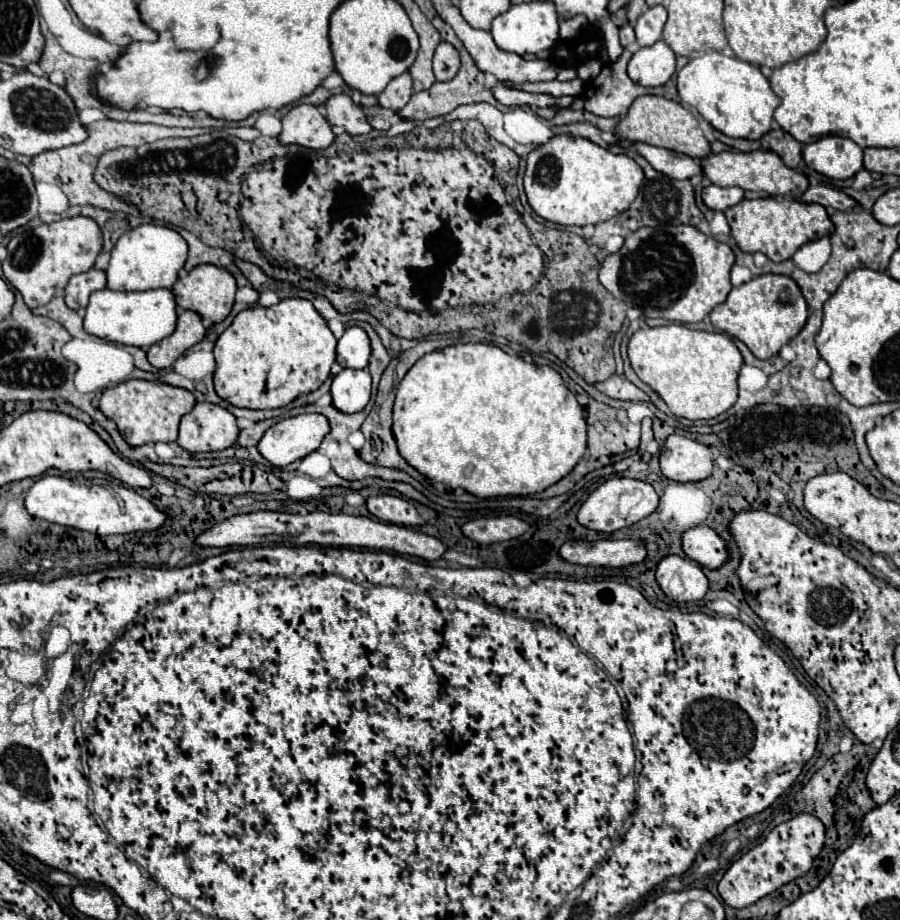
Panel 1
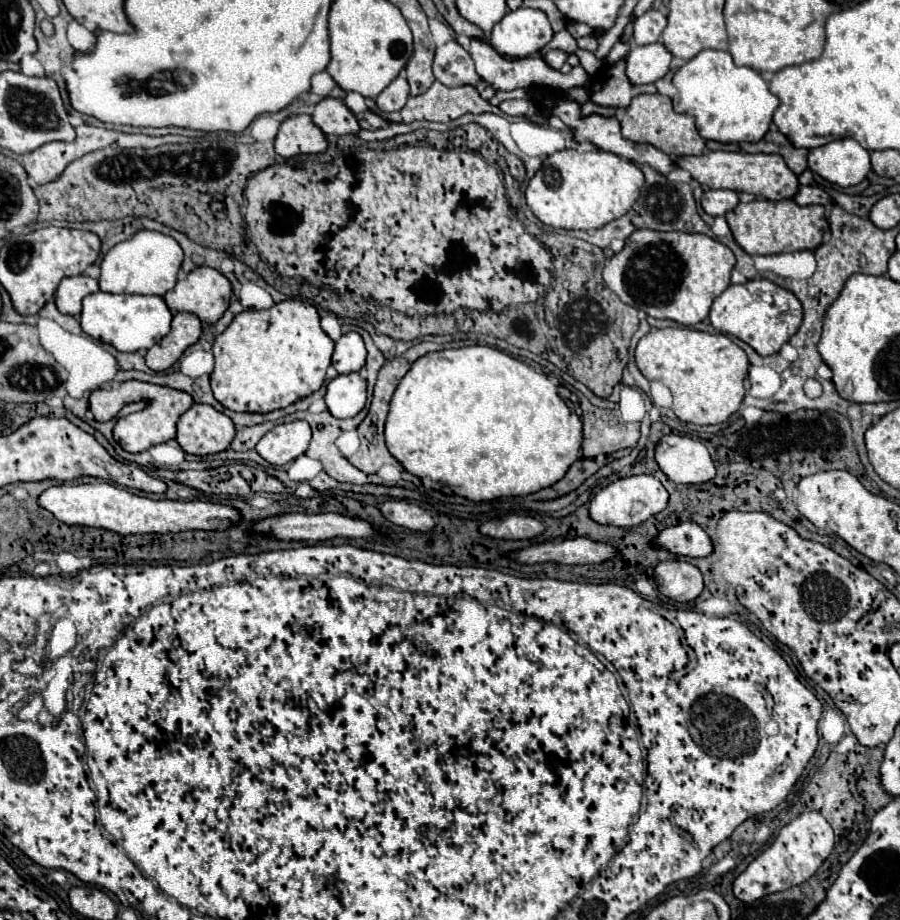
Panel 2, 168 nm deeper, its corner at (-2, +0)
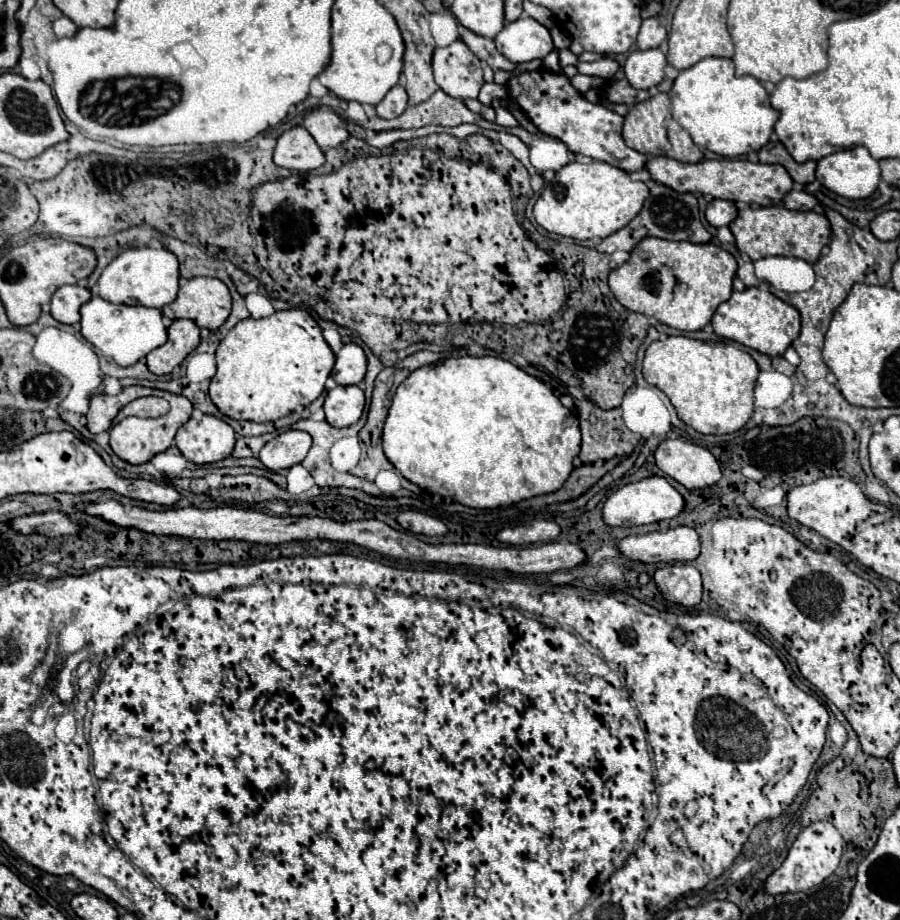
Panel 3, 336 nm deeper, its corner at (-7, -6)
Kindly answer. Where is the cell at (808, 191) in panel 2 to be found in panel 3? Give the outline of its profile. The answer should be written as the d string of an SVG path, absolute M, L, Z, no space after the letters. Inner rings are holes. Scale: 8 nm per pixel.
M790 191L784 199L782 199L782 205L786 209L798 209L798 211L810 211L814 205L816 205L816 197L812 197L810 193L806 191Z

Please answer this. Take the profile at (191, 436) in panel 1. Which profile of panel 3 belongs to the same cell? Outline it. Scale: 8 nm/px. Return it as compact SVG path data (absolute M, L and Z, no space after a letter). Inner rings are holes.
M204 415L200 421L190 419L176 433L176 447L196 465L226 459L232 453L234 443L234 429L226 421L212 415Z

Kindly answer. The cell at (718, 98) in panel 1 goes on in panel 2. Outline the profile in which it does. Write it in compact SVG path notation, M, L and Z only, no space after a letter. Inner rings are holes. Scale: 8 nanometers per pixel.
M701 51L673 75L673 85L679 93L679 99L673 99L675 111L693 115L699 135L721 143L763 139L779 107L779 99L769 91L761 73L751 67L735 65L727 51Z

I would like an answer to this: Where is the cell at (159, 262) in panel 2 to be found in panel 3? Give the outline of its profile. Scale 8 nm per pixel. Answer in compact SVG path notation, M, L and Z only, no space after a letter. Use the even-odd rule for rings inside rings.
M138 247L128 249L122 255L118 255L114 261L108 263L108 267L102 271L98 279L100 297L110 303L122 303L122 305L144 305L144 307L156 307L162 309L164 305L172 303L178 293L178 259L168 249L152 249L152 247Z

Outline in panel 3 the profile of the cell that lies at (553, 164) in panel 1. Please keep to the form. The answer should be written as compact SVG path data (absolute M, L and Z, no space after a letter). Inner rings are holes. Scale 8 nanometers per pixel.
M604 161L592 163L568 163L564 165L552 183L542 191L534 205L534 219L548 233L584 239L604 239L622 227L626 227L642 209L648 197L648 187L642 181L634 181L626 171L608 165Z

